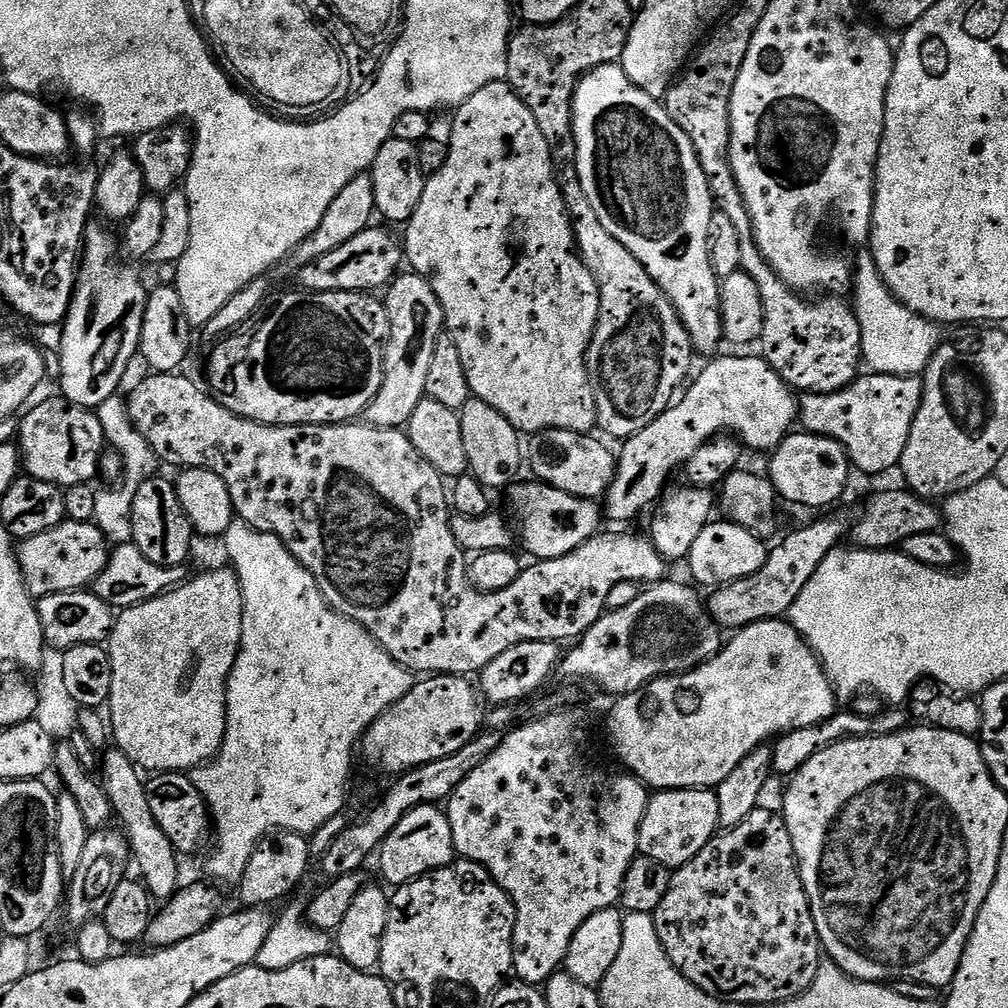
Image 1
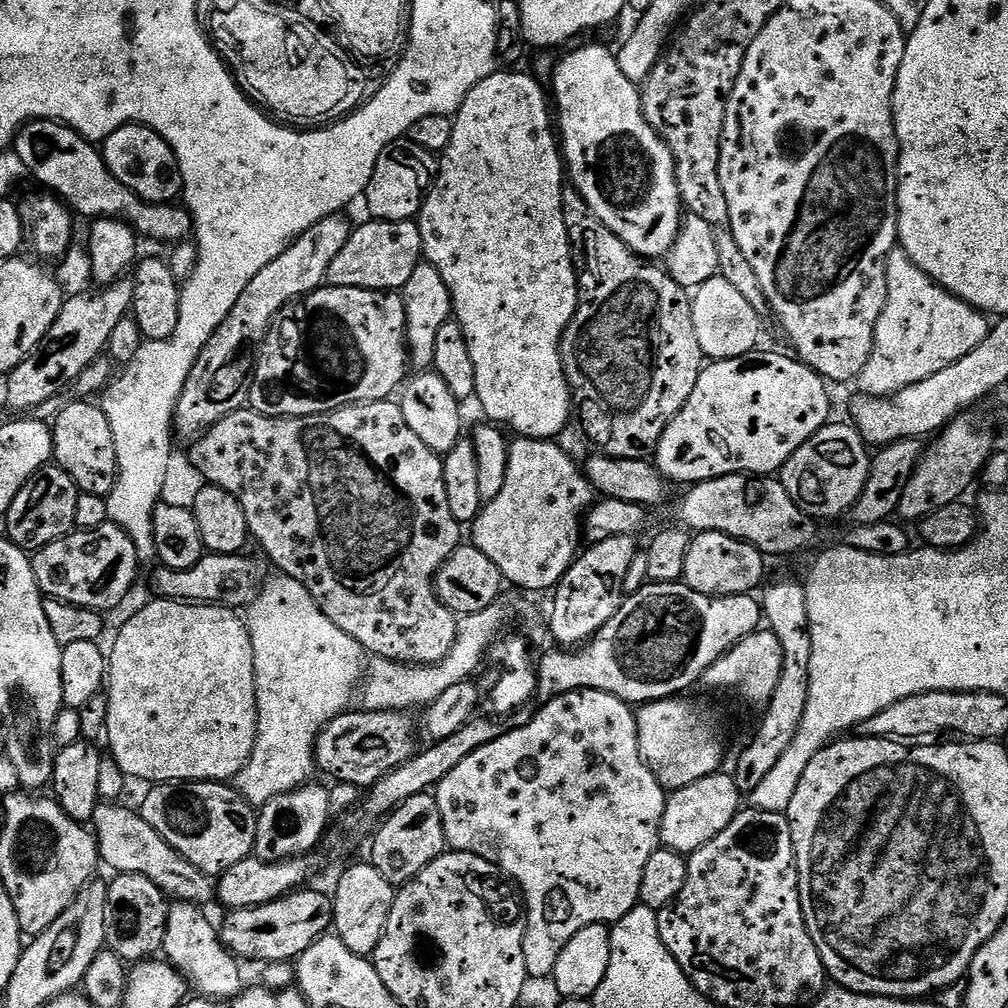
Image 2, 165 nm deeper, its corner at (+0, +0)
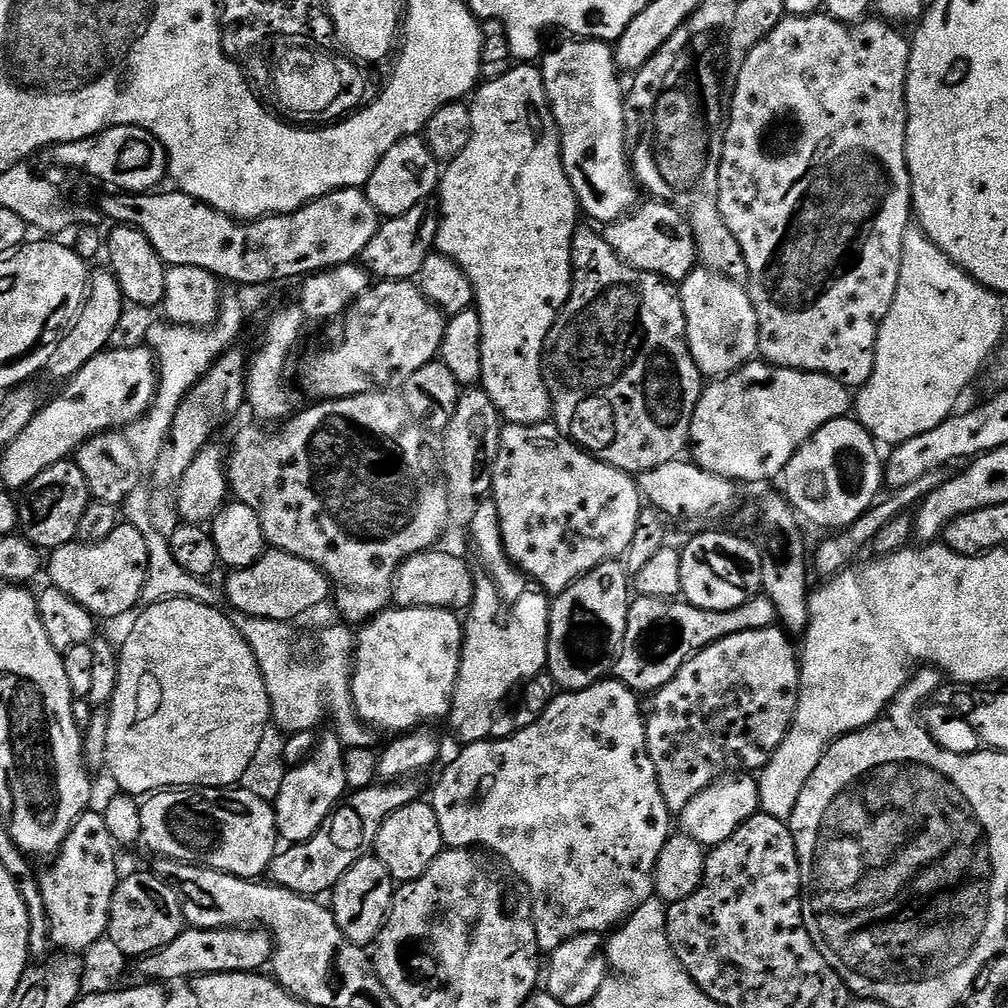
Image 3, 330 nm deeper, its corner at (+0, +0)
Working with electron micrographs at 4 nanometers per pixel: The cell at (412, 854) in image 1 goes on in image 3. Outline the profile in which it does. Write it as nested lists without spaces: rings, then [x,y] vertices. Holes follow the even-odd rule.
[[[427,799],[415,800],[410,806],[402,806],[402,810],[394,810],[382,822],[382,830],[378,830],[374,845],[374,855],[382,866],[386,866],[388,875],[396,882],[419,880],[422,874],[445,851],[442,830],[438,826],[438,814],[434,814],[431,803]]]

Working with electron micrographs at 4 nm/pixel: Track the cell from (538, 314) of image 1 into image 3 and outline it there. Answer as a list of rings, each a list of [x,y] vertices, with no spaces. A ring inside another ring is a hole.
[[[520,62],[511,68],[506,74],[502,74],[502,78],[494,78],[493,80],[485,80],[475,89],[474,95],[470,100],[470,142],[466,142],[466,150],[462,150],[462,154],[458,154],[458,158],[447,161],[446,167],[443,169],[440,177],[440,187],[438,189],[438,230],[436,231],[436,247],[435,251],[442,256],[450,257],[457,266],[466,274],[466,278],[470,280],[470,286],[474,293],[474,307],[476,313],[480,316],[482,324],[482,372],[480,374],[480,384],[482,390],[490,398],[490,402],[494,402],[497,412],[509,424],[543,424],[552,416],[552,399],[548,393],[548,388],[544,384],[544,375],[540,369],[540,360],[544,356],[544,343],[550,334],[550,330],[554,326],[554,322],[558,318],[558,314],[564,309],[564,303],[570,298],[572,293],[572,236],[575,234],[578,221],[576,221],[576,212],[578,216],[578,205],[576,203],[576,195],[570,186],[570,178],[564,169],[564,160],[560,156],[560,131],[556,129],[556,120],[552,116],[552,108],[548,105],[548,95],[546,94],[546,86],[544,85],[544,74],[539,67],[533,66],[528,62]]]

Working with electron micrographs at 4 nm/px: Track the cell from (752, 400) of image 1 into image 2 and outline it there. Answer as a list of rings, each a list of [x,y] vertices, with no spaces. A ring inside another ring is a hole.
[[[760,351],[705,363],[698,386],[694,386],[694,394],[690,394],[686,406],[682,406],[680,413],[668,423],[656,447],[654,464],[665,481],[691,486],[704,480],[737,474],[771,477],[779,473],[784,463],[819,428],[829,423],[832,400],[828,397],[829,385],[824,377],[799,358],[783,356],[780,352]]]

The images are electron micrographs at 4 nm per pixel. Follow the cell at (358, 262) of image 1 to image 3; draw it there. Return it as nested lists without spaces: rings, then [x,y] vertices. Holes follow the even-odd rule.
[[[425,202],[414,206],[414,210],[406,210],[406,214],[385,219],[380,225],[378,234],[370,238],[362,255],[363,267],[377,281],[412,280],[419,277],[422,262],[433,255],[436,247],[436,231],[438,230],[438,208],[435,203]]]

